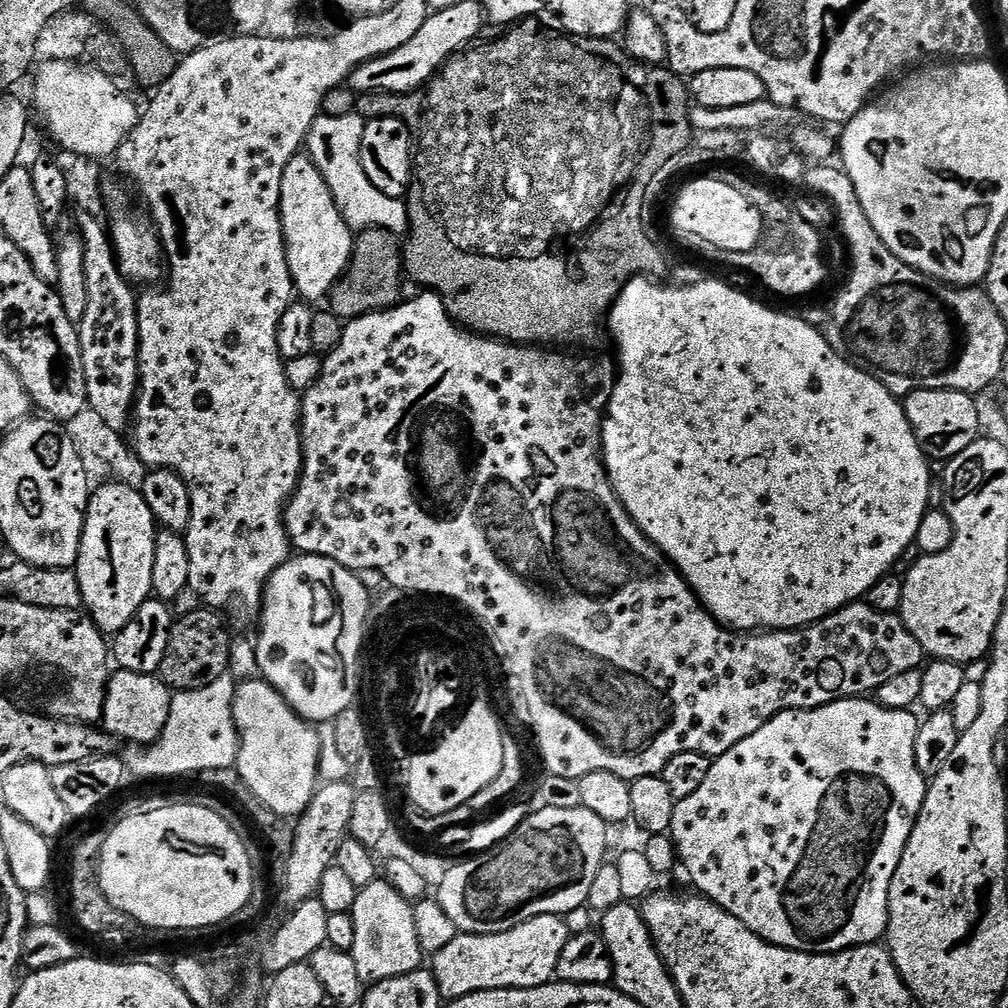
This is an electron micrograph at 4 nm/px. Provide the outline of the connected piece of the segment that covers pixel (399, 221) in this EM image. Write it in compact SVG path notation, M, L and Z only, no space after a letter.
M321 114L316 117L312 128L308 131L306 141L307 155L322 170L322 178L326 178L326 186L334 194L334 202L338 210L344 215L344 221L353 230L365 228L385 228L397 234L408 232L408 204L403 199L395 200L370 182L366 178L366 170L362 170L360 161L360 147L366 121L363 116L349 114L349 116L327 116Z

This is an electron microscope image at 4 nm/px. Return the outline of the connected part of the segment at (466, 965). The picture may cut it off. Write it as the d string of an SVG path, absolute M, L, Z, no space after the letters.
M542 914L498 934L457 934L454 942L436 952L430 971L438 982L445 1001L451 1002L475 992L499 988L537 988L553 983L558 970L558 958L566 950L570 935L569 921L562 916Z

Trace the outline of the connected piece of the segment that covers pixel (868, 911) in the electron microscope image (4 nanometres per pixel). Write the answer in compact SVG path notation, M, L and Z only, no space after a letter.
M872 698L835 700L821 708L799 708L796 712L779 712L770 722L766 722L766 726L762 726L762 730L750 734L750 738L742 738L742 742L738 742L738 746L726 750L726 754L715 757L710 766L710 774L706 774L706 782L702 782L702 786L698 786L698 790L694 790L694 794L690 794L690 798L677 800L674 806L674 818L672 819L672 827L670 829L672 843L676 845L679 863L682 865L682 868L688 871L688 876L692 879L693 886L696 887L693 889L699 895L713 900L722 910L734 914L734 918L738 918L738 922L742 922L747 928L754 930L754 934L758 934L758 938L762 938L774 946L782 946L790 950L798 950L799 952L844 952L848 948L857 948L863 944L875 944L883 941L888 931L888 899L890 898L892 879L898 870L898 862L906 850L906 842L910 842L910 834L914 830L916 819L920 816L924 799L928 793L929 781L920 772L915 758L915 748L921 726L921 721L918 717L916 718L916 714L912 710L907 712L890 710L886 706L877 704L875 699Z

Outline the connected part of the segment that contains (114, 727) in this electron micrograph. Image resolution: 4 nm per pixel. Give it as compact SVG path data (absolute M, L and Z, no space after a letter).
M116 670L109 675L106 702L104 703L103 731L117 741L129 740L136 746L151 746L162 734L166 718L170 718L172 692L163 680L155 675L134 674Z

